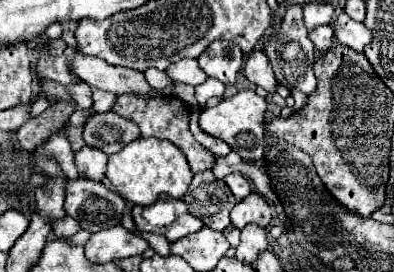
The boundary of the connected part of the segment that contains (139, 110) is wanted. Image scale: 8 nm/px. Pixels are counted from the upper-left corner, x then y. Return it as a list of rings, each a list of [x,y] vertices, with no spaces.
[[[118,95],[116,103],[112,109],[118,109],[116,113],[134,121],[140,127],[140,135],[142,137],[160,137],[160,139],[168,139],[172,141],[188,159],[190,169],[195,175],[198,171],[210,169],[214,163],[214,155],[210,151],[206,151],[202,145],[198,145],[198,141],[192,137],[190,129],[188,129],[188,119],[190,119],[190,109],[184,101],[174,99],[174,97],[156,97],[156,99],[138,99],[134,95]]]

